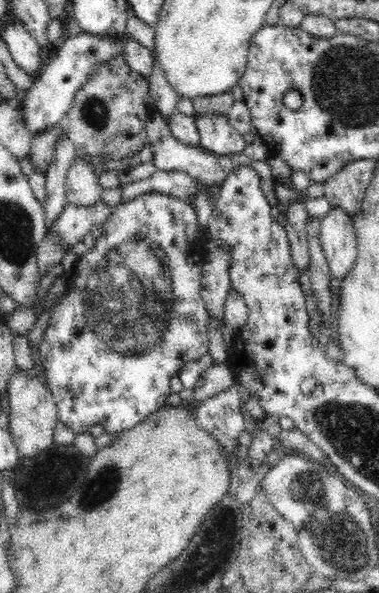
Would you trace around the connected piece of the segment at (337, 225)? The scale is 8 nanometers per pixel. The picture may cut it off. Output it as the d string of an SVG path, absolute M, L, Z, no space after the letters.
M331 206L321 219L320 241L331 274L342 280L355 264L358 253L354 220L347 211Z

